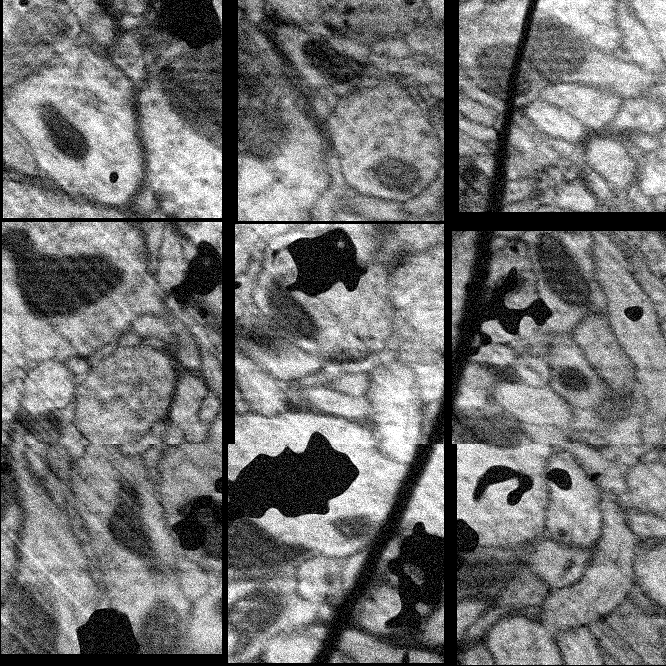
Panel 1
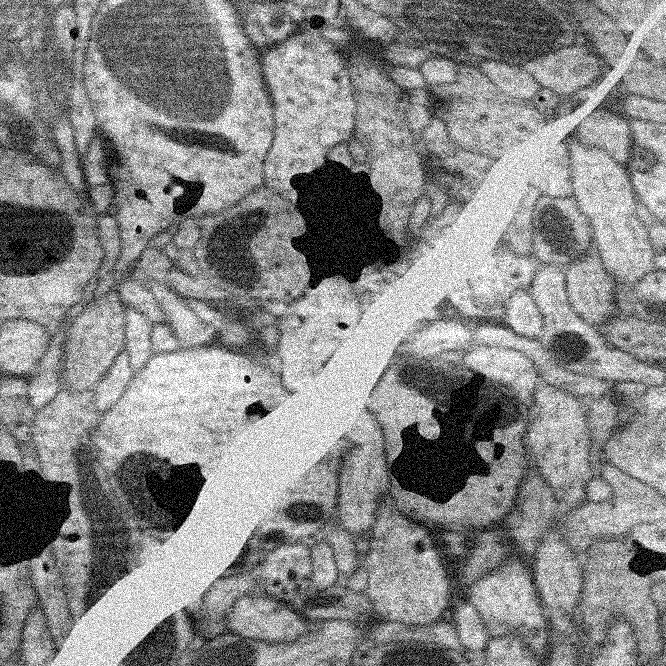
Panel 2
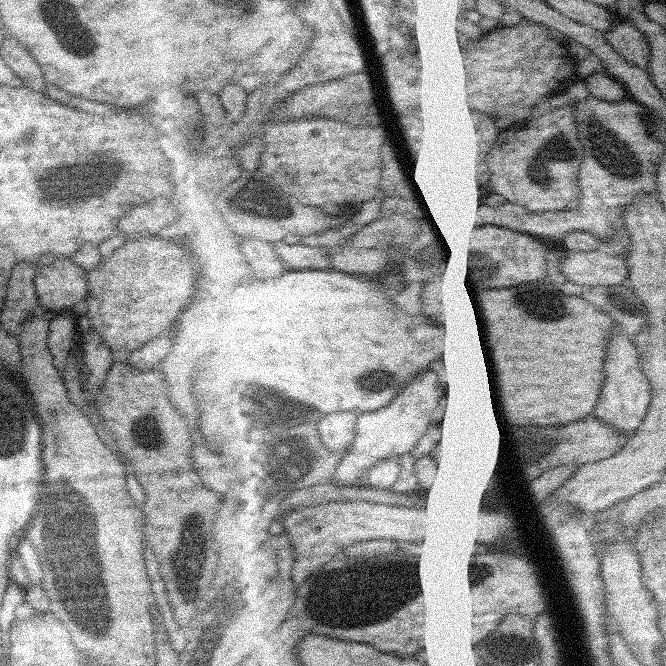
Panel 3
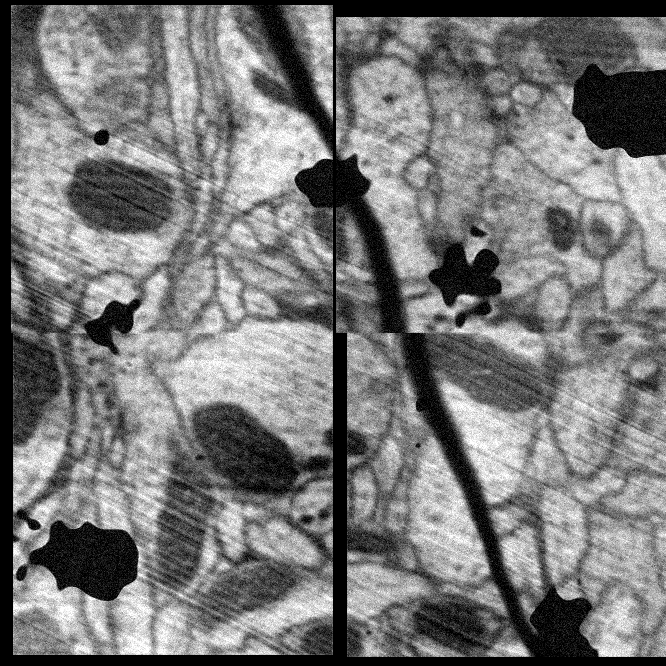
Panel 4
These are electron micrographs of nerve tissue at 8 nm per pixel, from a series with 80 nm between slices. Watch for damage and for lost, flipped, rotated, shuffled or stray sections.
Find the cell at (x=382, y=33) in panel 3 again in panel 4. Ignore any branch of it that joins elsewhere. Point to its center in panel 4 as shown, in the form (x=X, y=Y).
(x=394, y=119)

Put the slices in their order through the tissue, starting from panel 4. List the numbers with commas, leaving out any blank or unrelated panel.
4, 2, 1, 3

